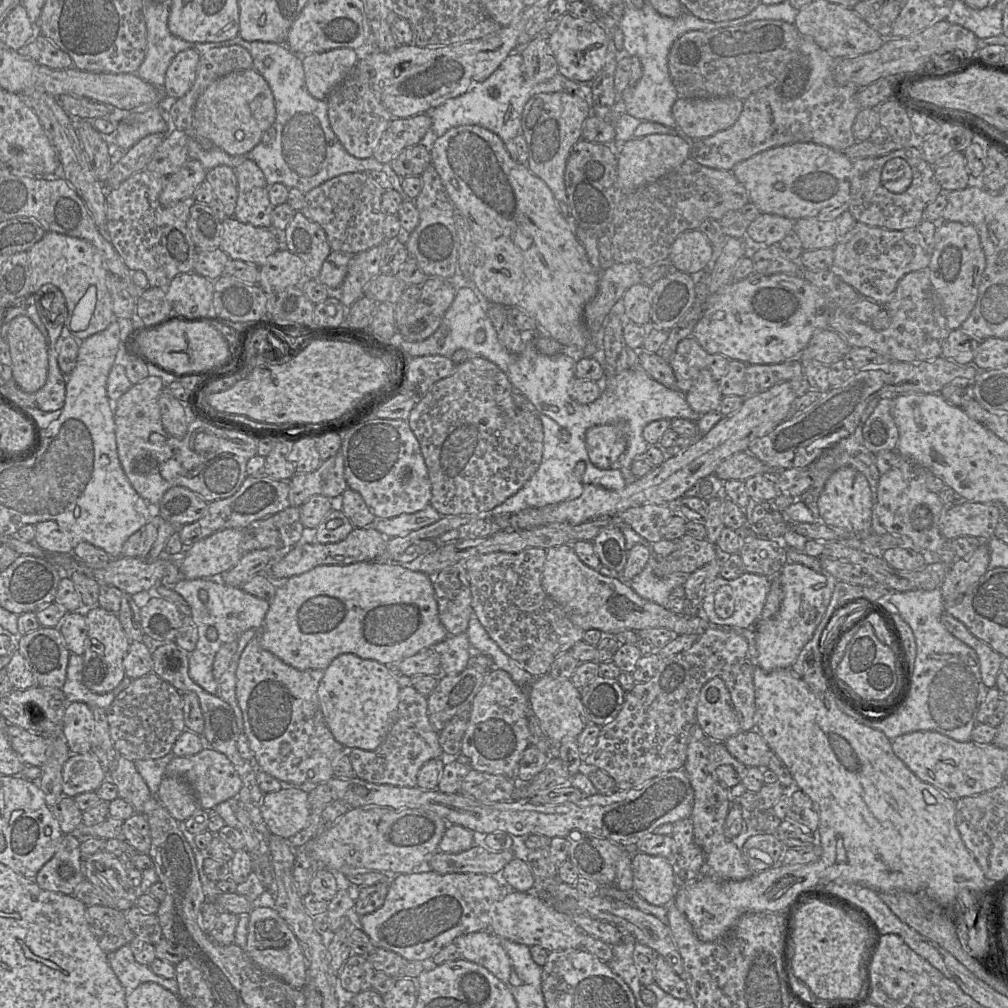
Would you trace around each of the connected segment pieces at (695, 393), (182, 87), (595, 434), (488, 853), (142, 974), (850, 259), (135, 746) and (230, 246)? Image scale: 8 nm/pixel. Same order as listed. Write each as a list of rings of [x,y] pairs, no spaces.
[[[701,370],[695,384],[685,394],[686,401],[691,409],[703,416],[719,410],[723,395],[720,392],[718,381],[710,371]]]
[[[194,48],[179,52],[169,65],[163,96],[177,100],[183,97],[193,86],[199,69],[200,53]]]
[[[625,422],[597,425],[586,432],[590,461],[600,469],[615,467],[624,454],[629,439]]]
[[[474,845],[457,854],[437,851],[430,857],[427,866],[439,874],[474,873],[500,876],[505,865],[513,859],[511,850],[494,852],[487,847]]]
[[[129,945],[107,954],[108,963],[116,975],[123,989],[133,991],[140,984],[153,982],[168,989],[180,999],[179,987],[176,979],[166,979],[153,973],[149,966],[138,963]]]
[[[857,221],[834,246],[830,271],[862,297],[885,307],[893,297],[898,282],[910,272],[927,270],[930,260],[931,253],[917,229],[888,230]]]
[[[153,672],[133,679],[105,711],[116,751],[132,761],[165,756],[186,729],[182,693]]]
[[[235,217],[222,222],[220,248],[230,259],[262,266],[279,250],[279,243],[269,228],[244,224]]]

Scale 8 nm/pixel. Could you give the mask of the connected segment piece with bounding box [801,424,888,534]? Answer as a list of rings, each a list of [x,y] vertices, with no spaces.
[[[858,425],[855,431],[848,436],[840,440],[831,448],[827,449],[822,455],[816,459],[809,467],[810,476],[812,479],[812,485],[801,495],[801,502],[804,503],[812,513],[815,519],[819,518],[818,499],[824,488],[825,483],[829,477],[837,470],[844,467],[851,467],[862,473],[871,489],[872,498],[872,527],[871,532],[874,534],[885,534],[888,533],[885,528],[881,525],[877,516],[877,487],[881,474],[878,471],[876,465],[876,454],[872,453],[866,446],[863,439],[862,426]]]

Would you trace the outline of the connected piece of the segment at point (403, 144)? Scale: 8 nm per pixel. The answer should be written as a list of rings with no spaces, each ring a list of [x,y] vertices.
[[[429,113],[409,118],[393,118],[372,157],[380,163],[390,163],[405,149],[421,143],[431,126],[432,119]]]

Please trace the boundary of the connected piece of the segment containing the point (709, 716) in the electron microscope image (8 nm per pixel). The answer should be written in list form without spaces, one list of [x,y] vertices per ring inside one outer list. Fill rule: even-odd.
[[[720,676],[701,688],[696,723],[712,741],[725,742],[741,731],[730,692]]]

